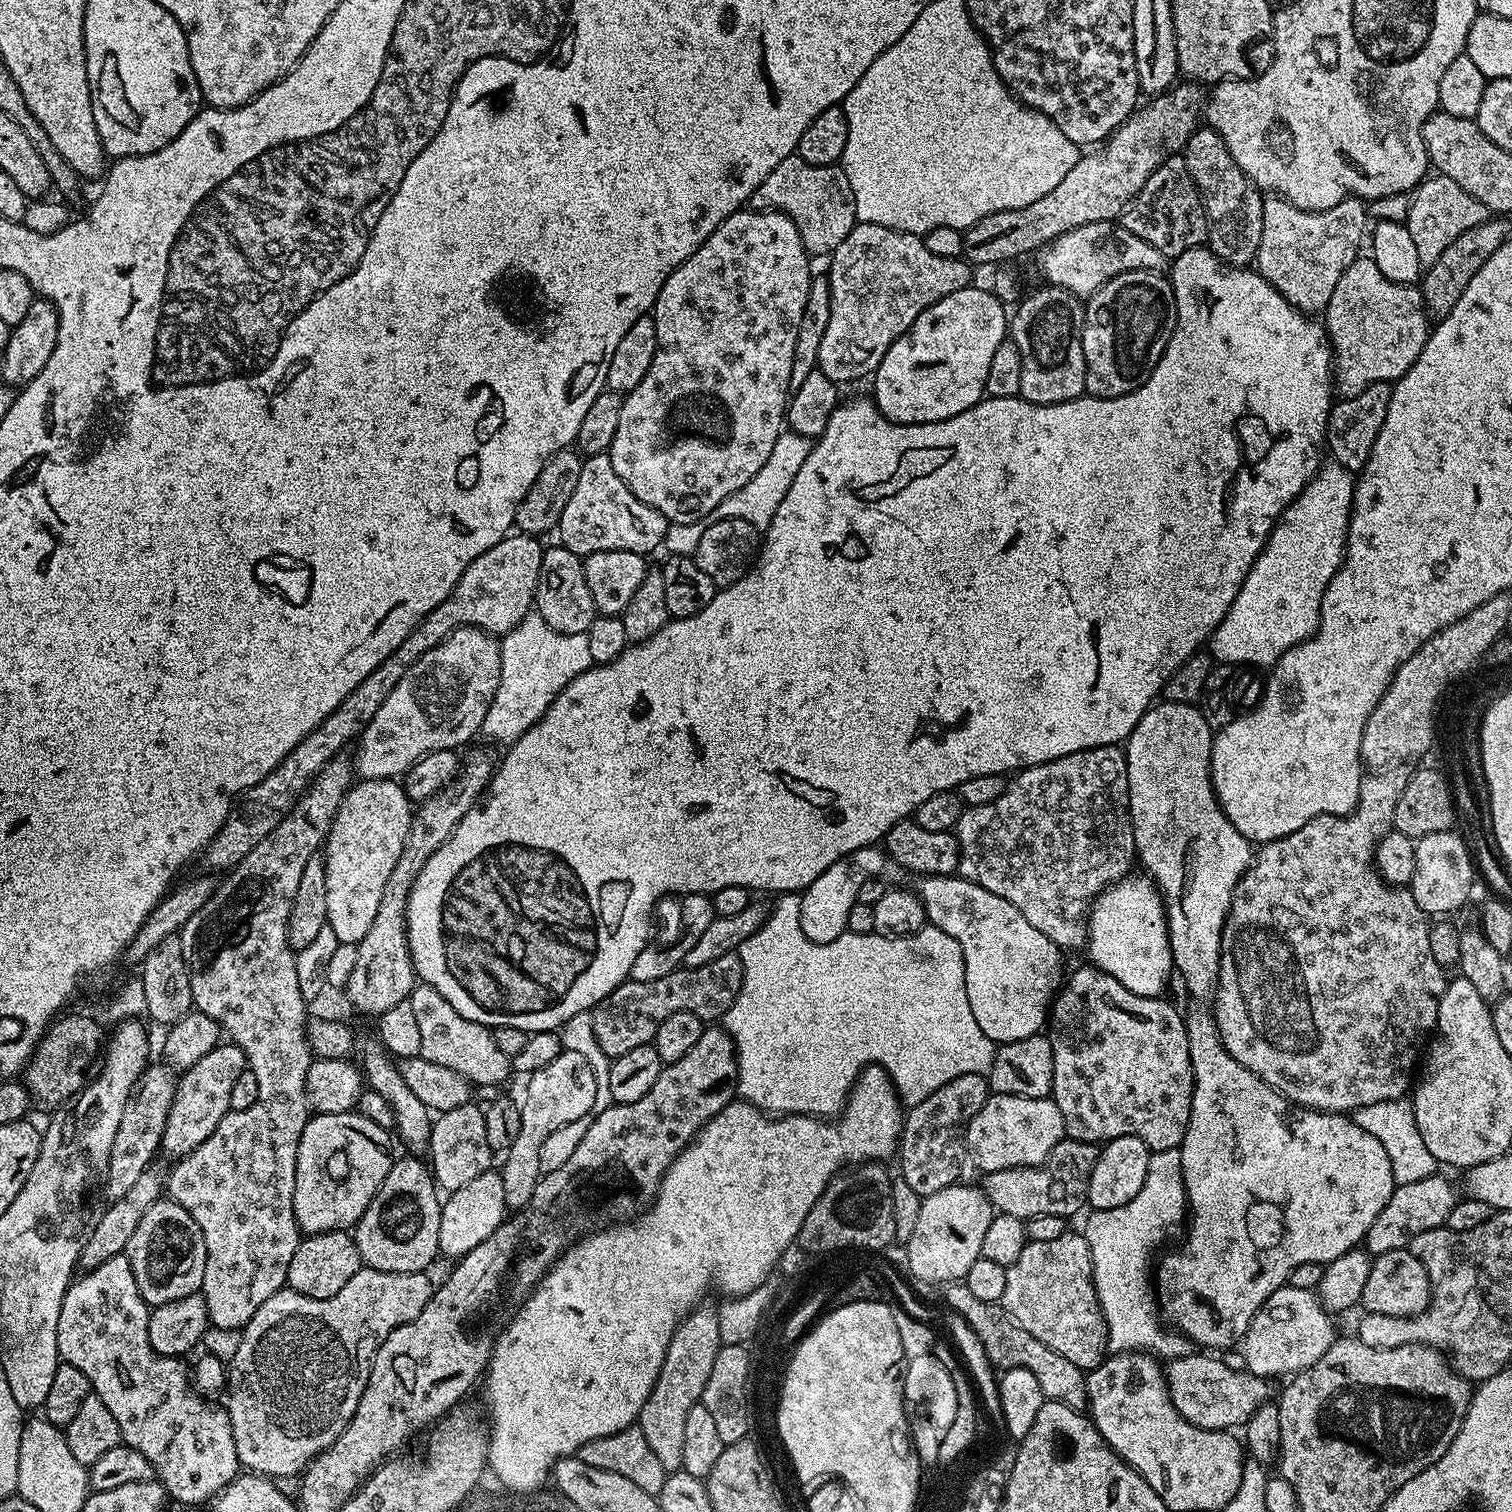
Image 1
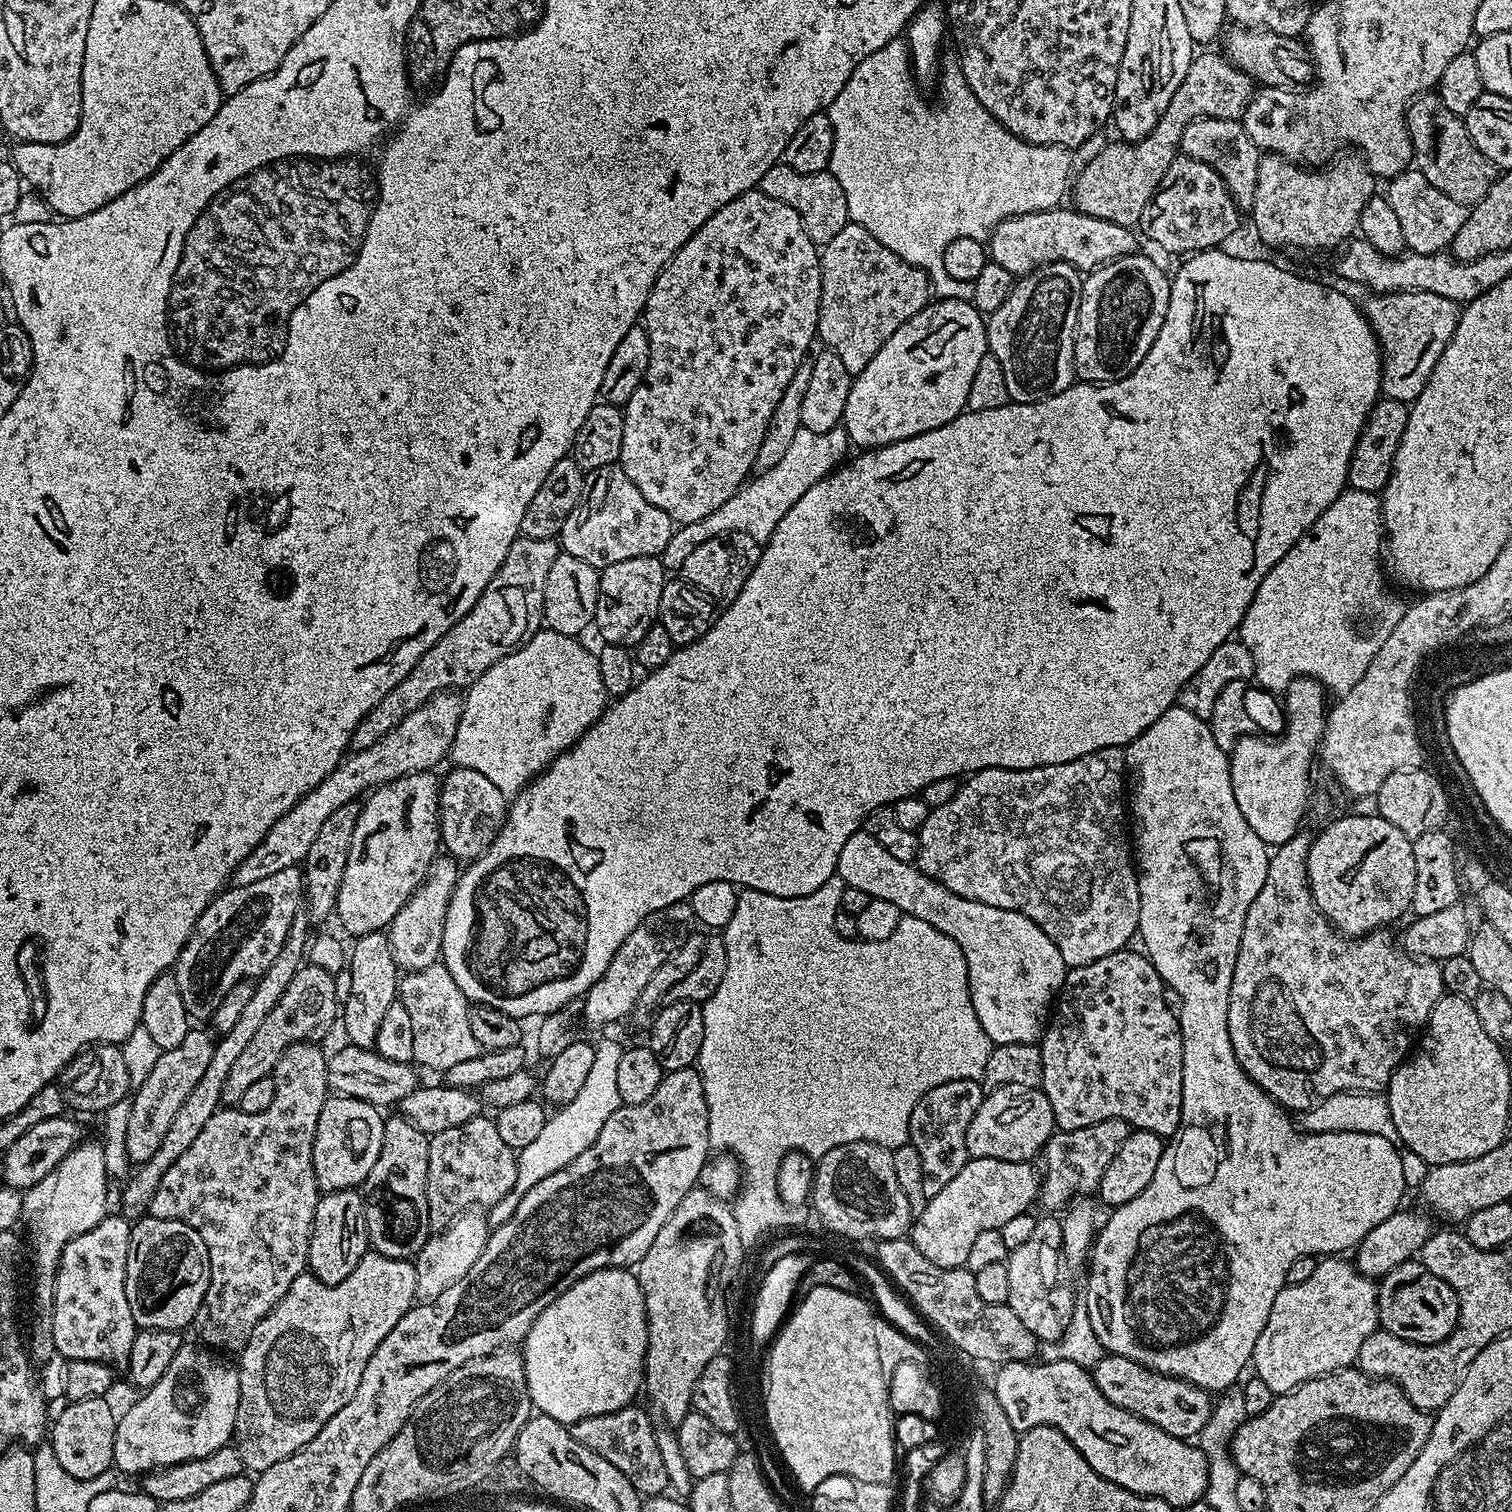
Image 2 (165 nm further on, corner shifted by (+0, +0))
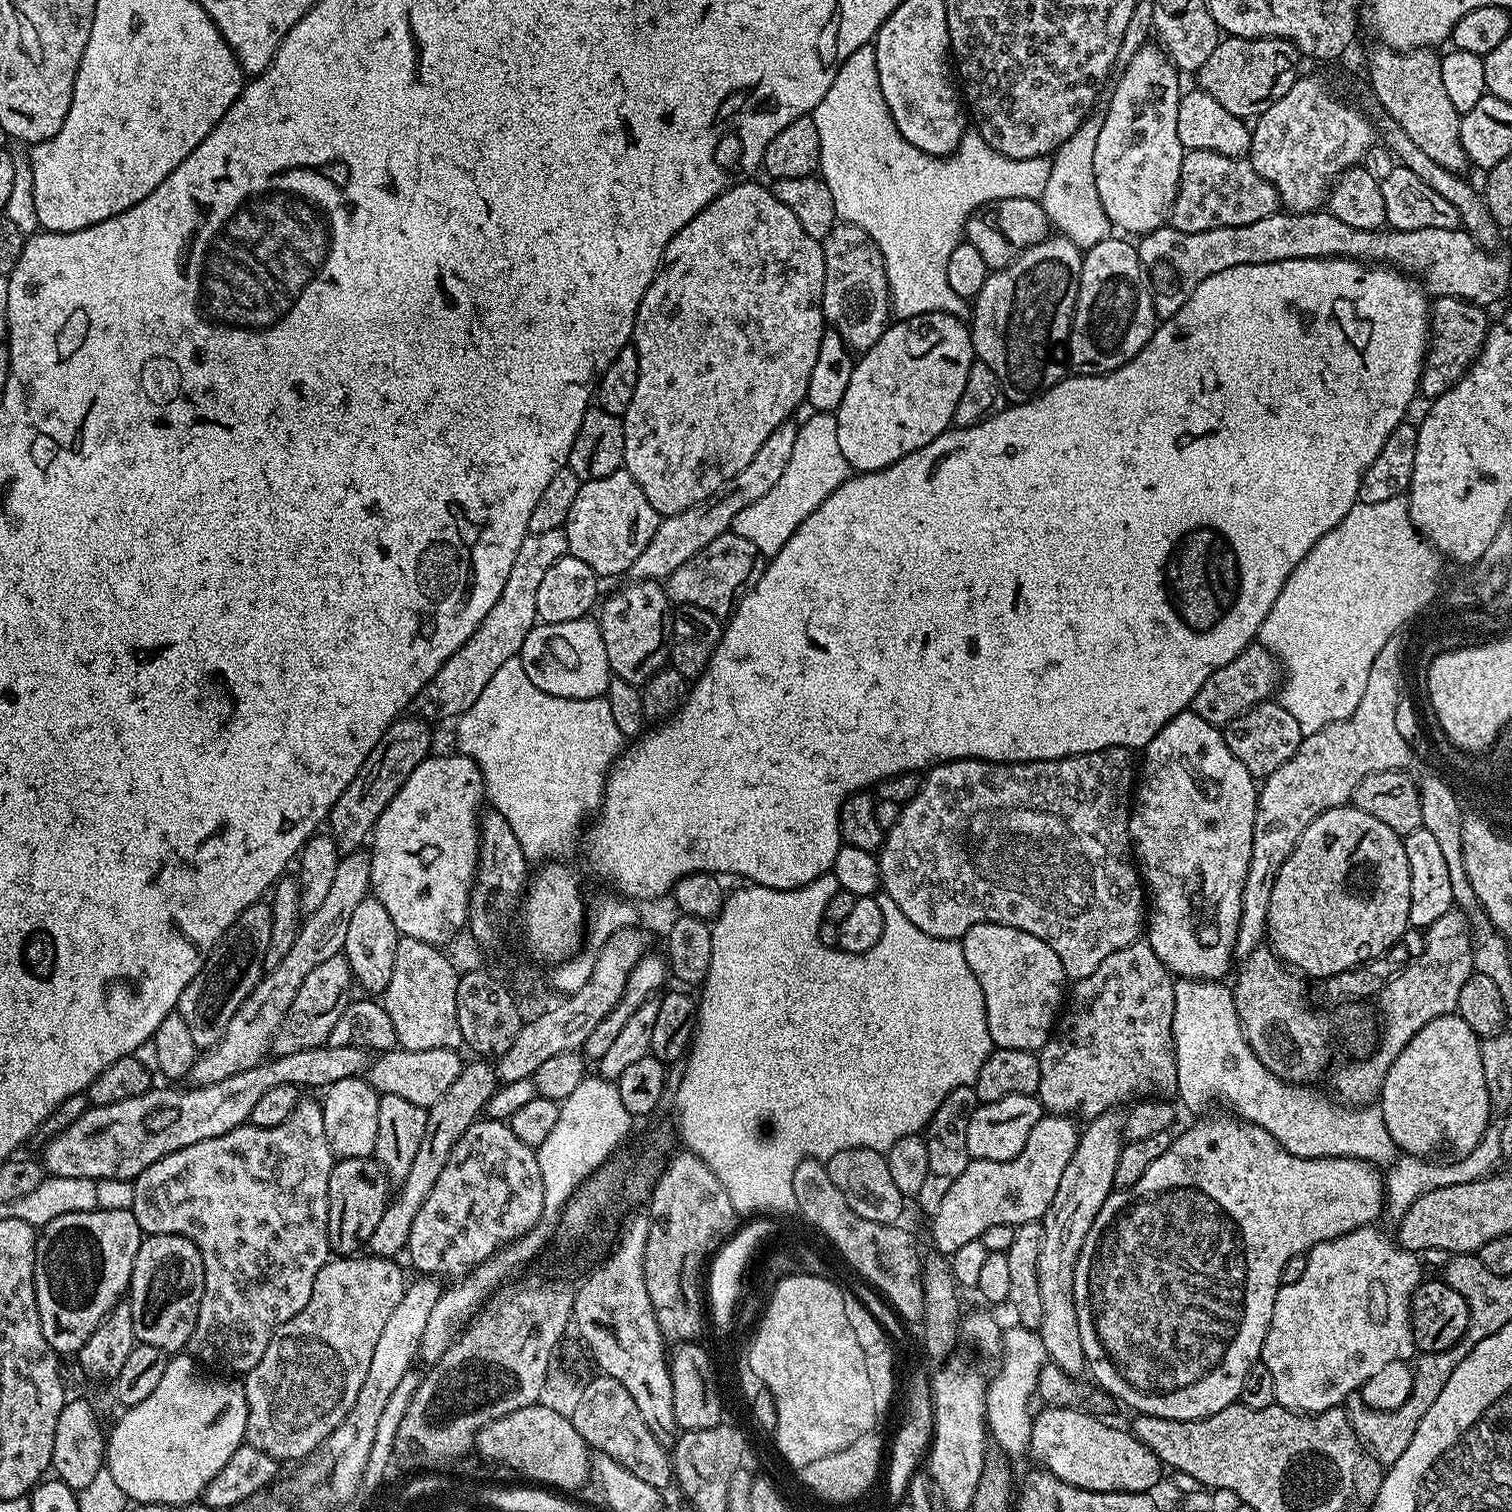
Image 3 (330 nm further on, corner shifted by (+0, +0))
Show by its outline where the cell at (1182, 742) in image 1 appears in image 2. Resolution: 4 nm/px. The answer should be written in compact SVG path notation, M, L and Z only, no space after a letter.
M1179 706L1168 708L1166 714L1162 714L1162 718L1154 722L1154 726L1150 726L1124 748L1124 763L1130 773L1131 783L1132 780L1136 783L1130 788L1130 820L1131 823L1132 820L1136 823L1134 856L1138 861L1136 881L1140 895L1138 940L1144 943L1143 951L1152 961L1154 970L1158 970L1158 974L1164 979L1165 985L1180 996L1178 1019L1182 1034L1182 1118L1176 1135L1165 1143L1158 1171L1154 1173L1154 1178L1150 1178L1146 1190L1142 1190L1138 1198L1130 1198L1130 1202L1111 1209L1107 1213L1108 1221L1099 1225L1090 1251L1088 1285L1083 1289L1089 1307L1090 1323L1105 1353L1130 1358L1143 1368L1185 1380L1209 1394L1217 1394L1216 1392L1230 1387L1236 1379L1239 1381L1245 1375L1244 1367L1247 1369L1252 1362L1254 1342L1258 1342L1258 1334L1262 1334L1262 1326L1266 1326L1266 1318L1270 1318L1270 1306L1274 1306L1274 1298L1278 1298L1278 1294L1286 1286L1284 1280L1290 1264L1303 1256L1344 1254L1347 1248L1348 1251L1355 1249L1360 1240L1366 1238L1366 1234L1370 1234L1374 1226L1378 1226L1378 1222L1386 1222L1390 1214L1397 1212L1401 1207L1400 1199L1406 1193L1401 1149L1393 1141L1378 1134L1301 1130L1294 1123L1293 1117L1249 1078L1234 1054L1228 1033L1230 986L1250 902L1258 898L1258 890L1262 890L1262 882L1266 882L1270 848L1262 842L1262 838L1258 838L1258 834L1254 834L1254 830L1250 830L1250 822L1242 818L1242 810L1238 810L1238 802L1234 802L1228 758L1229 753L1224 752L1218 742L1214 742L1211 723Z

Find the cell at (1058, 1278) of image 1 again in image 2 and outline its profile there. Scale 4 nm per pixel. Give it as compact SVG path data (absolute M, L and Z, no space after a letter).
M1044 1214L1039 1217L1034 1226L1034 1231L1030 1233L1030 1238L1022 1246L1011 1249L1010 1255L1006 1261L1010 1270L1010 1298L1007 1304L1012 1307L1014 1314L1018 1314L1022 1326L1030 1330L1030 1334L1036 1336L1040 1342L1055 1342L1067 1330L1070 1325L1072 1311L1075 1308L1073 1300L1073 1289L1068 1289L1060 1281L1060 1272L1062 1273L1062 1226L1060 1220L1055 1215Z

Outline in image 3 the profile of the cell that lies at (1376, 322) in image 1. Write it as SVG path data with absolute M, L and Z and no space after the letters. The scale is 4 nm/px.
M1454 296L1435 297L1430 308L1430 343L1420 375L1421 397L1446 394L1446 390L1453 388L1465 375L1488 336L1490 319L1486 312L1485 307Z

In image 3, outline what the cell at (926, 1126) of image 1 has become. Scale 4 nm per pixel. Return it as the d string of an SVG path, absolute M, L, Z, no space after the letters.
M970 1084L958 1086L958 1090L950 1090L950 1094L946 1094L942 1106L938 1106L938 1110L934 1110L930 1118L926 1129L930 1150L930 1174L926 1174L926 1183L922 1185L918 1197L918 1203L925 1212L925 1217L931 1218L936 1213L938 1206L942 1206L942 1198L946 1198L946 1190L950 1190L950 1186L958 1182L958 1174L966 1170L970 1159L966 1146L966 1130L970 1130L970 1118L975 1114L977 1107L975 1087Z

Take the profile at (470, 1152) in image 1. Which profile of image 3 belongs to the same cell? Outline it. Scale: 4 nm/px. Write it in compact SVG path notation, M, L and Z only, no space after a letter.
M477 1118L469 1124L466 1134L454 1142L446 1166L442 1166L442 1174L438 1174L438 1182L434 1182L434 1190L430 1190L426 1202L422 1202L422 1210L414 1214L406 1256L412 1259L417 1273L433 1278L465 1277L476 1264L535 1226L545 1204L536 1151L535 1147L522 1142L505 1121Z

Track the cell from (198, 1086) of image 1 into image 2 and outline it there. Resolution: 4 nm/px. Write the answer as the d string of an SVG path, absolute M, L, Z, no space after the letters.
M305 963L290 978L290 986L278 998L278 1006L266 1014L266 1022L258 1026L254 1039L242 1049L242 1055L234 1061L230 1074L222 1086L221 1101L228 1106L239 1105L242 1094L258 1078L272 1076L283 1052L292 1044L306 1044L323 1041L323 1036L332 1028L332 1023L338 1020L338 1003L335 998L334 975L318 965Z

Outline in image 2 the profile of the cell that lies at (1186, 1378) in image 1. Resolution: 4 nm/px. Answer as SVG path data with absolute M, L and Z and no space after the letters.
M1101 1355L1099 1362L1091 1369L1092 1380L1114 1402L1114 1406L1122 1406L1135 1416L1141 1416L1146 1422L1166 1430L1166 1434L1177 1436L1180 1440L1199 1437L1202 1426L1214 1411L1213 1397L1203 1388L1194 1386L1185 1380L1143 1368L1130 1358Z

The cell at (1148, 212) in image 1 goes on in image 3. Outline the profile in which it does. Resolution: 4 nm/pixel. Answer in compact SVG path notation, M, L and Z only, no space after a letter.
M1193 148L1185 151L1182 158L1170 224L1186 234L1218 230L1222 226L1250 226L1250 222L1258 222L1258 218L1266 218L1280 207L1279 194L1254 170L1251 160Z

